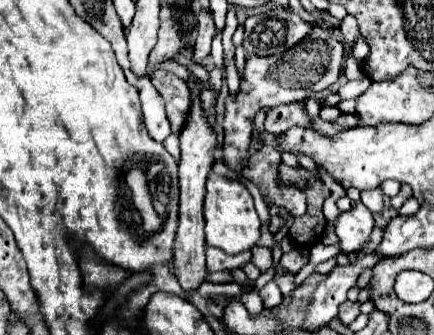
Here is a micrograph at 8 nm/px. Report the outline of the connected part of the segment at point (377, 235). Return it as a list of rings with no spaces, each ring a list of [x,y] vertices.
[[[375,226],[371,233],[371,238],[370,238],[371,242],[367,244],[362,251],[356,253],[356,257],[362,258],[363,256],[365,256],[365,254],[367,254],[367,252],[372,252],[373,250],[376,250],[383,238],[383,232],[384,228],[378,228]]]

